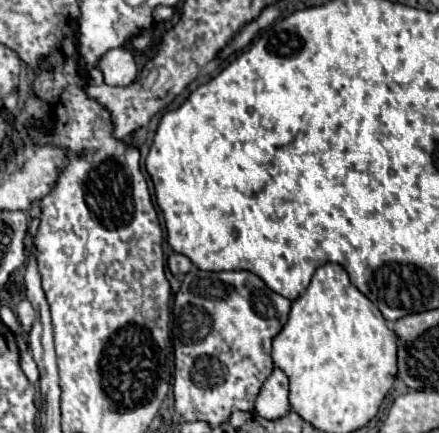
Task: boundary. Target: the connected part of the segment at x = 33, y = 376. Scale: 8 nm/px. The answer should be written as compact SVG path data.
M28 350L22 352L20 364L22 364L22 370L24 370L26 378L28 378L32 384L36 384L38 378L40 378L40 372L38 372L38 366L36 366L36 362L34 362L34 358L32 358L32 354L30 354Z

